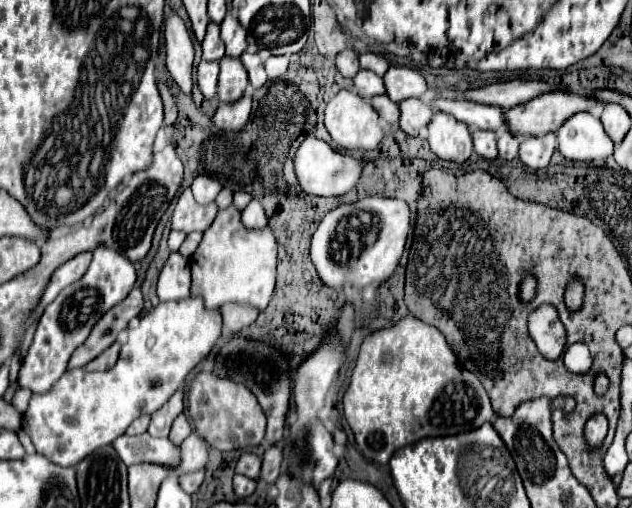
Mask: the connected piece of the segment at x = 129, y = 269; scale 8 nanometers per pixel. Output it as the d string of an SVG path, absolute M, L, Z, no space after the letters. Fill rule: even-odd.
M98 246L94 250L94 258L88 272L72 286L66 286L58 294L58 298L46 306L38 330L34 334L34 342L28 350L28 356L22 362L18 384L22 388L30 388L32 392L50 390L50 386L66 372L68 358L80 344L84 344L96 320L100 320L100 316L108 312L116 302L126 298L134 284L136 284L134 264L120 252L110 250L106 246Z

